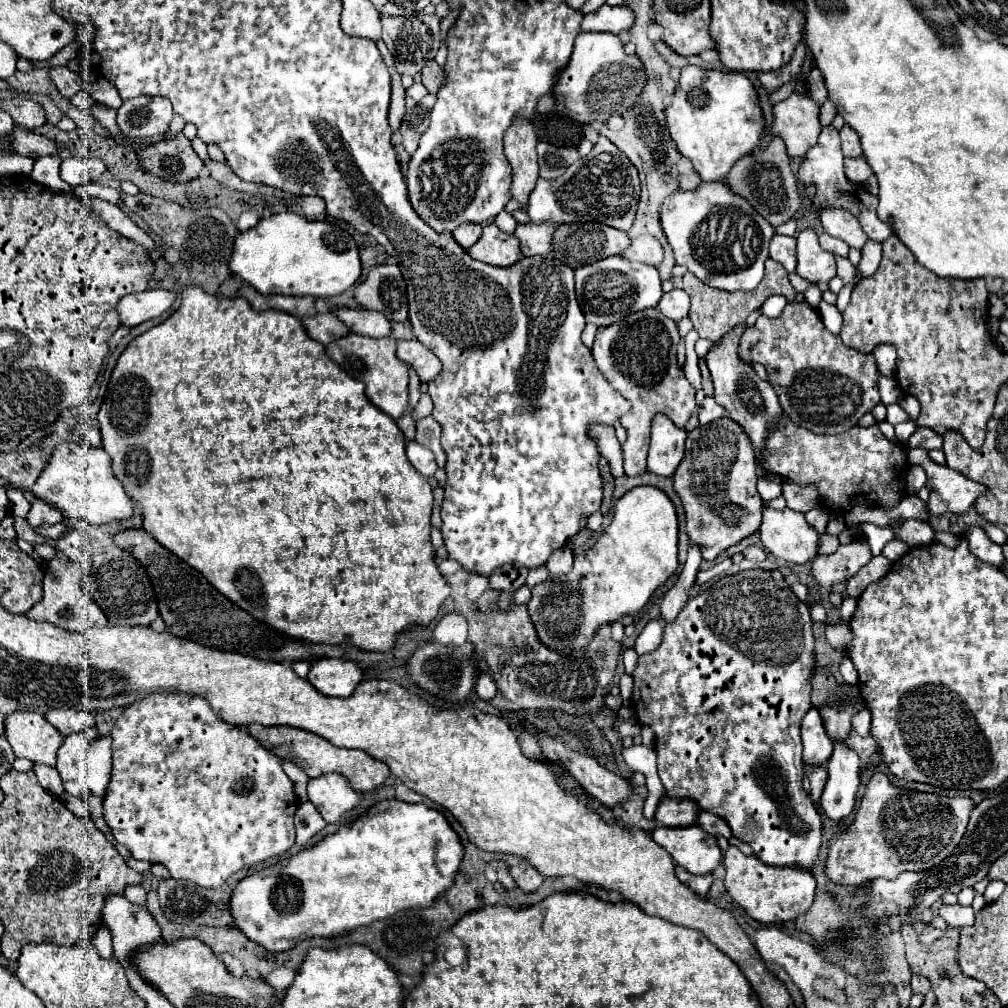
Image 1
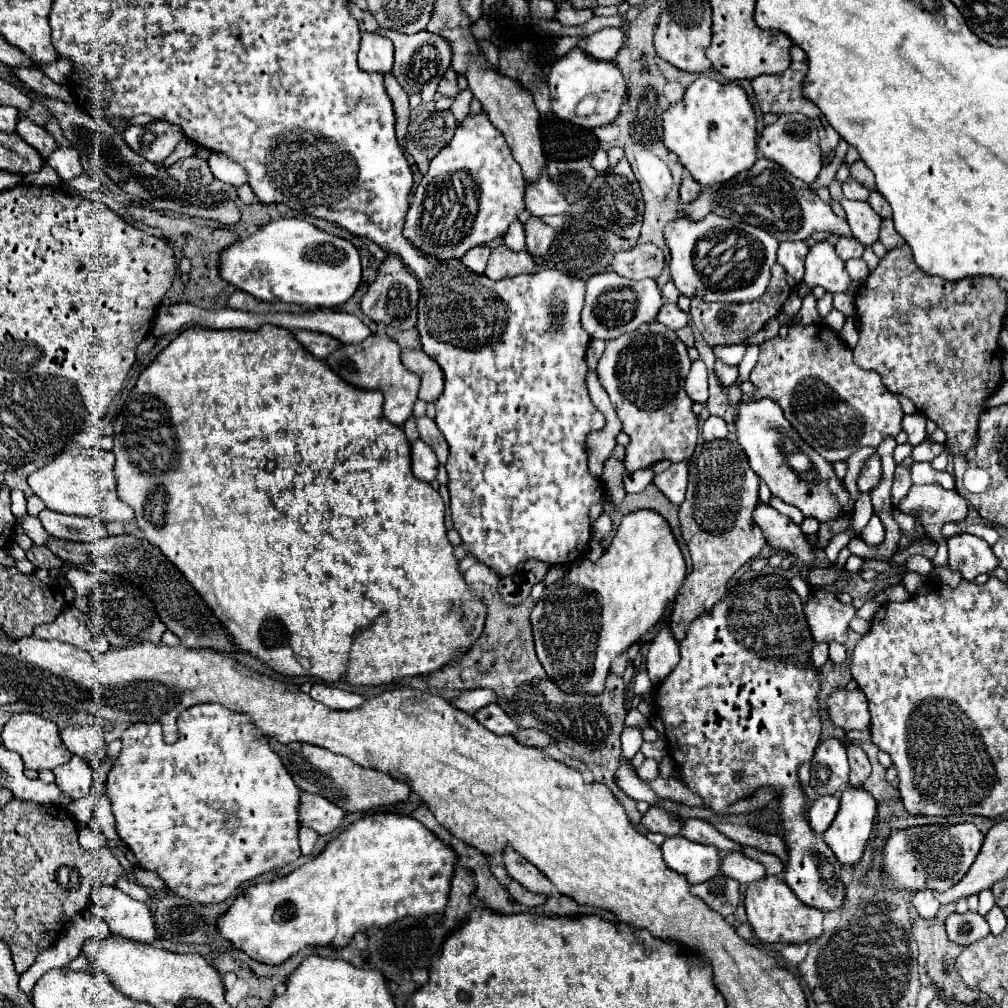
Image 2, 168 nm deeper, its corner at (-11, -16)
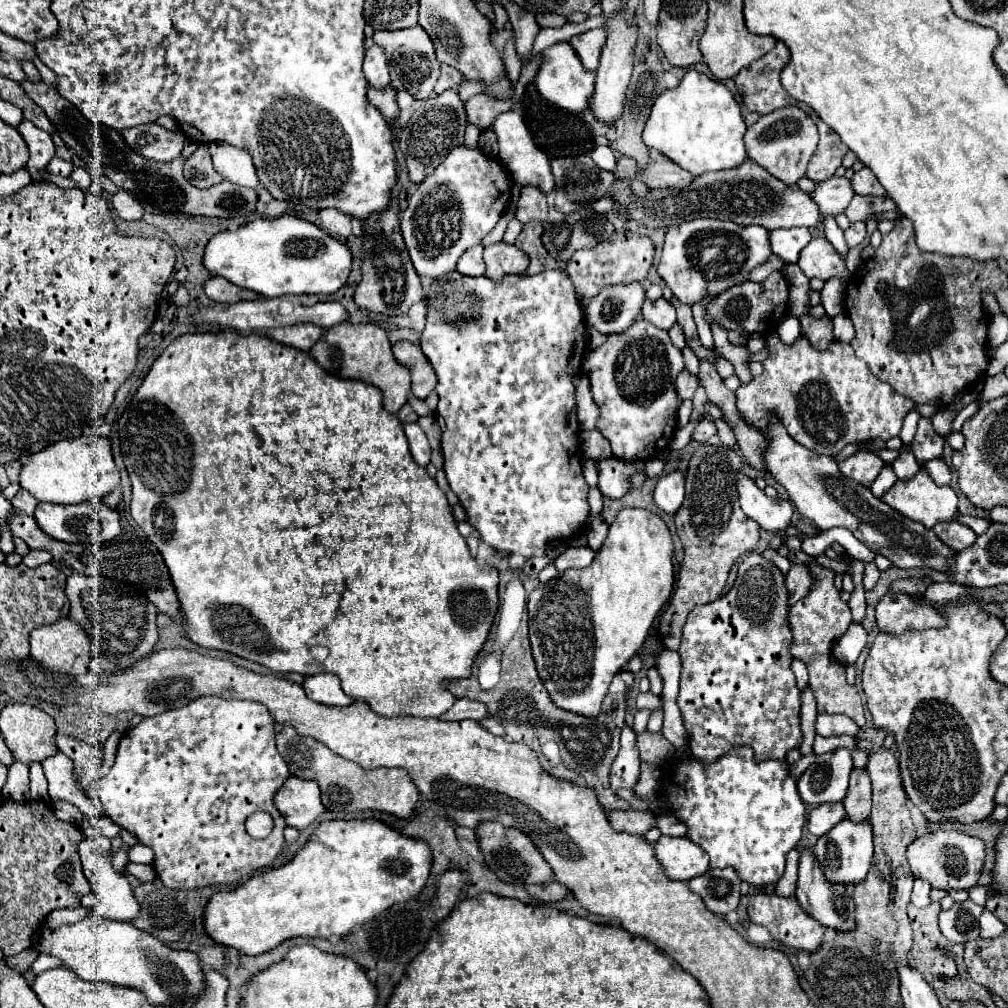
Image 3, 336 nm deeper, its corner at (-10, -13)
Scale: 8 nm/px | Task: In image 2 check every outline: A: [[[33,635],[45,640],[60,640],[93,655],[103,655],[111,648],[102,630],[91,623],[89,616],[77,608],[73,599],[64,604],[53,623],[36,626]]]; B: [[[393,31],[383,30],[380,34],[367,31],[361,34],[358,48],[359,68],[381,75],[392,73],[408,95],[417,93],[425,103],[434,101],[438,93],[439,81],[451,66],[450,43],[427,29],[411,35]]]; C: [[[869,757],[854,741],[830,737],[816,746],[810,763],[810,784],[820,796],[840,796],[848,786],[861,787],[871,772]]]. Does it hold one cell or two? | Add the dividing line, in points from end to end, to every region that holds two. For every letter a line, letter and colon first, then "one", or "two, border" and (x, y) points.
A: one
B: two, border (381, 34), (388, 37), (393, 45), (392, 72)
C: two, border (843, 741), (842, 744), (845, 748), (849, 765), (847, 779), (850, 785)

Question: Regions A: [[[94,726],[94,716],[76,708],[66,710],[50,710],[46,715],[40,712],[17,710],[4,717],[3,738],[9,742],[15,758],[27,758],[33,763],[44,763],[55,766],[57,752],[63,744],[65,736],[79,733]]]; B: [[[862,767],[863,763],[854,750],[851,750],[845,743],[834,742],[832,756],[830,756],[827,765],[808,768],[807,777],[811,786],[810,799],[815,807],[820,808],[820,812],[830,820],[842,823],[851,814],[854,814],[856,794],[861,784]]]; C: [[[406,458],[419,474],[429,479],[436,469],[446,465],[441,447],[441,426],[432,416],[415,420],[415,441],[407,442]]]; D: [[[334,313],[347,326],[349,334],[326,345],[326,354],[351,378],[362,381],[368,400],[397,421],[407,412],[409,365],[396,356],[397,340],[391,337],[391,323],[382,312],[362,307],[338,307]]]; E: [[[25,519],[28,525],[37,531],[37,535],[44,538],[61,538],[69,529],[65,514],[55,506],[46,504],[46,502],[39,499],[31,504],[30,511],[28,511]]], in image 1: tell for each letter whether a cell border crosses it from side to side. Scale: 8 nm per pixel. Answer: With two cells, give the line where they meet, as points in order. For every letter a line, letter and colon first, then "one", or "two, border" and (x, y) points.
A: two, border (45, 715), (54, 726), (64, 736)
B: two, border (826, 766), (827, 776), (819, 797), (819, 807)
C: two, border (415, 441), (429, 449), (438, 466)
D: two, border (349, 333), (359, 333), (372, 337), (390, 336)
E: two, border (65, 523), (44, 523), (35, 529)

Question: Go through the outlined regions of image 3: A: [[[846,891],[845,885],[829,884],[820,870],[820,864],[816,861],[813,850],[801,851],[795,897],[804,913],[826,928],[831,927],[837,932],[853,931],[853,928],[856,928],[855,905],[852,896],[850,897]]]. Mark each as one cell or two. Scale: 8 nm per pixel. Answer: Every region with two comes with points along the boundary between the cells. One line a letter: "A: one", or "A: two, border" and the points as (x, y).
A: one

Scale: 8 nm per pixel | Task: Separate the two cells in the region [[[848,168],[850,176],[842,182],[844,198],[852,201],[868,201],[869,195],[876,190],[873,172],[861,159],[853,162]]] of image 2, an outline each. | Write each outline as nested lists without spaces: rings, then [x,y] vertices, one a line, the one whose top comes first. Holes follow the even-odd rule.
[[[857,160],[853,162],[851,166],[848,167],[850,170],[850,175],[854,180],[857,180],[857,183],[863,184],[866,188],[871,189],[871,191],[875,191],[875,176],[870,168],[868,168],[863,161]]]
[[[850,175],[847,180],[842,182],[842,193],[844,198],[852,201],[868,201],[872,191],[863,184],[857,183],[857,180]]]

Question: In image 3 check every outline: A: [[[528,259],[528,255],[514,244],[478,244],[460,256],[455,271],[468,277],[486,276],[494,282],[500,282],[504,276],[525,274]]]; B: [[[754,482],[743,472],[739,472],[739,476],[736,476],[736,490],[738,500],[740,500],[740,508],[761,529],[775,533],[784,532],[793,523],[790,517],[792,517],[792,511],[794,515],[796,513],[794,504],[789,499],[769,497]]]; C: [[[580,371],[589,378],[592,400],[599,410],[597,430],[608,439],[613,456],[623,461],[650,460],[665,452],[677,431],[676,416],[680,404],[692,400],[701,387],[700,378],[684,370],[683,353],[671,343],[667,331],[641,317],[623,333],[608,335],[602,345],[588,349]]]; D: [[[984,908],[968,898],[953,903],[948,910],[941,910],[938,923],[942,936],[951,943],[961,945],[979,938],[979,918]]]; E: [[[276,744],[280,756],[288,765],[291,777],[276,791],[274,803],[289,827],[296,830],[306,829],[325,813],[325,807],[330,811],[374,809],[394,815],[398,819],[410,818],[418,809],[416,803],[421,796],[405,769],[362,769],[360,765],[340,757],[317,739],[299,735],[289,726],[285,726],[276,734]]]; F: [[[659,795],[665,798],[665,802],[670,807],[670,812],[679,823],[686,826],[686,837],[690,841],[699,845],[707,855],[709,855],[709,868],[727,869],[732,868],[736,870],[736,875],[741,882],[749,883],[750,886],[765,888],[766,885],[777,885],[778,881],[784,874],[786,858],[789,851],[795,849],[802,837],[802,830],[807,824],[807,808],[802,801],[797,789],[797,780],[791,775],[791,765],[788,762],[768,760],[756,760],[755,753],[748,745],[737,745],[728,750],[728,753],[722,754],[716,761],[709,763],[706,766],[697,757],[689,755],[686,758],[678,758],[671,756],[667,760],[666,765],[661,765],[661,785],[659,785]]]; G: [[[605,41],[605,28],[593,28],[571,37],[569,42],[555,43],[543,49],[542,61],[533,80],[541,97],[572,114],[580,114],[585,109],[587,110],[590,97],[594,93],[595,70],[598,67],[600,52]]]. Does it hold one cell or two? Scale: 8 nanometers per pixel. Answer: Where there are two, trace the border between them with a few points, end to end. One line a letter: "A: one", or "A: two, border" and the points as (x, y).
A: two, border (484, 246), (482, 258), (485, 275)
B: one
C: two, border (683, 370), (674, 381), (675, 392), (681, 403)
D: one
E: two, border (291, 776), (314, 780), (318, 786), (320, 800), (324, 808)
F: one
G: two, border (569, 41), (580, 62), (588, 70), (594, 72)

